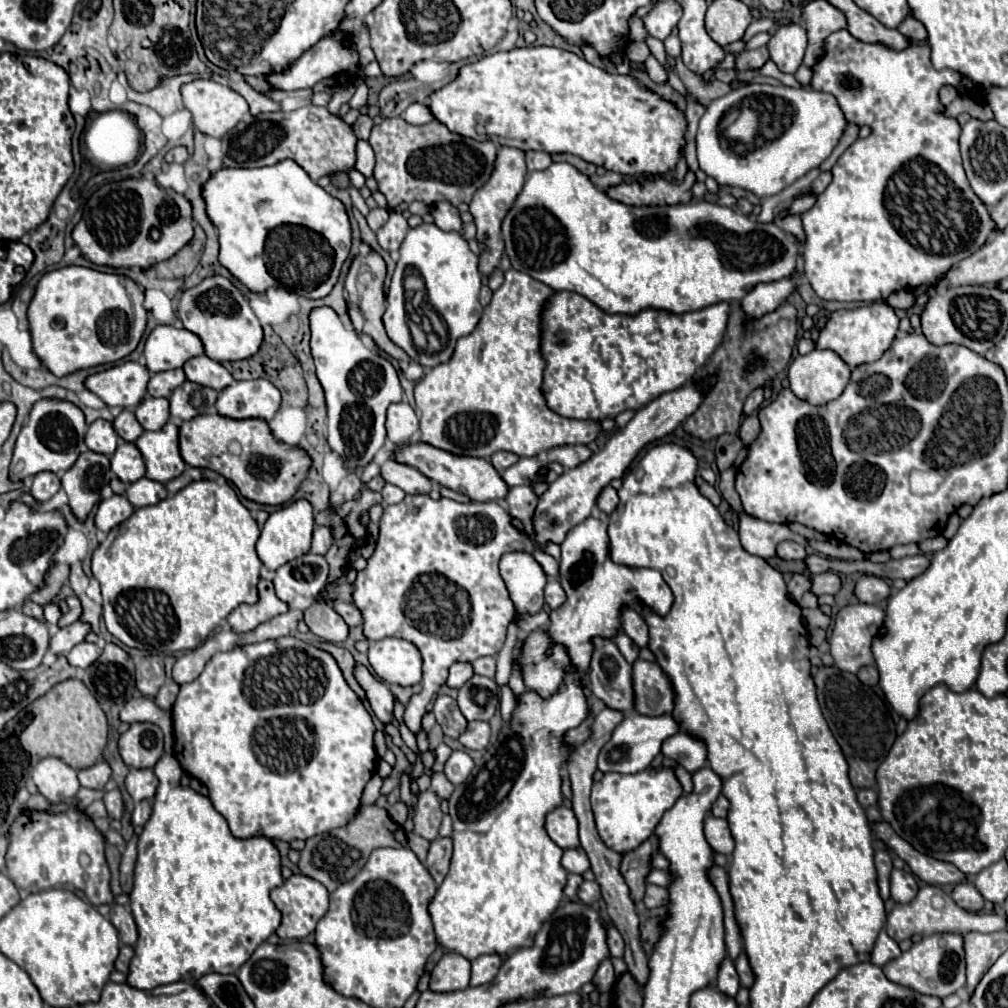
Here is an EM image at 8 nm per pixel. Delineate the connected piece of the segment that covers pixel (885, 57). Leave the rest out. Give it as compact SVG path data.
M846 28L832 32L824 40L824 54L812 66L812 82L810 82L810 86L814 90L818 90L818 92L832 94L838 100L838 104L840 104L840 108L842 108L842 112L846 116L846 122L858 124L858 126L870 126L872 132L870 132L870 136L864 142L858 144L860 148L854 149L854 146L852 146L852 148L847 149L838 158L838 162L832 168L832 182L816 198L816 204L802 214L802 224L804 224L804 234L806 234L804 274L806 274L806 278L810 280L814 292L820 298L824 298L824 300L840 300L840 302L854 302L854 300L856 302L860 302L860 300L876 302L876 300L886 300L896 290L914 290L920 284L934 282L950 266L954 266L960 260L972 256L980 246L986 244L986 240L988 240L988 236L992 232L998 232L998 226L990 218L990 212L988 212L986 204L974 194L974 190L970 188L970 182L968 182L968 178L964 174L962 158L960 158L960 150L958 150L960 124L958 124L956 118L944 116L944 108L942 108L942 102L938 98L938 90L944 84L958 86L960 84L960 74L954 72L954 70L948 70L948 68L936 70L932 66L932 60L930 60L930 46L928 46L928 42L914 42L914 40L910 40L908 48L892 50L892 48L880 44L880 42L876 42L876 44L862 42L862 40L854 38Z

